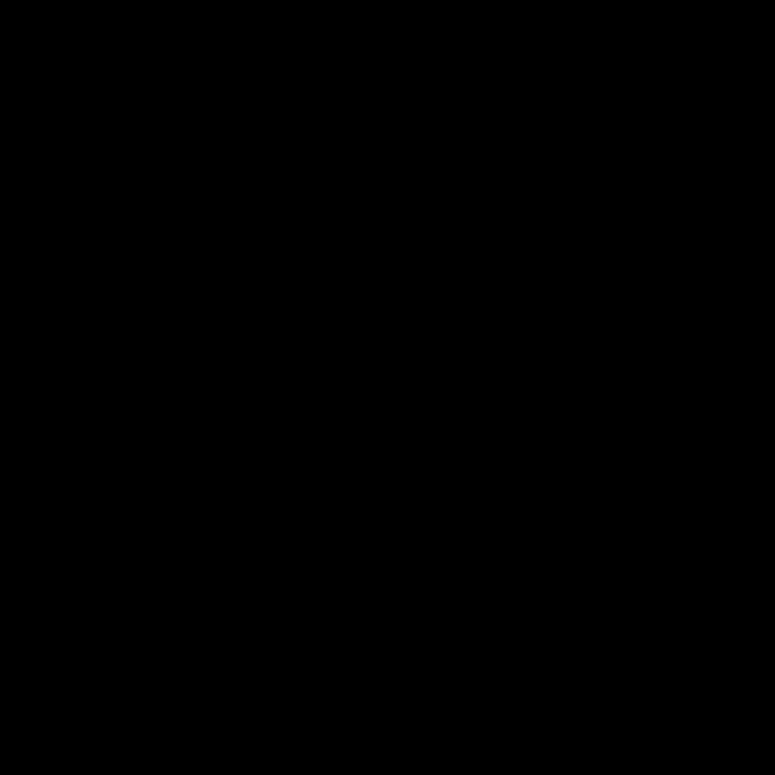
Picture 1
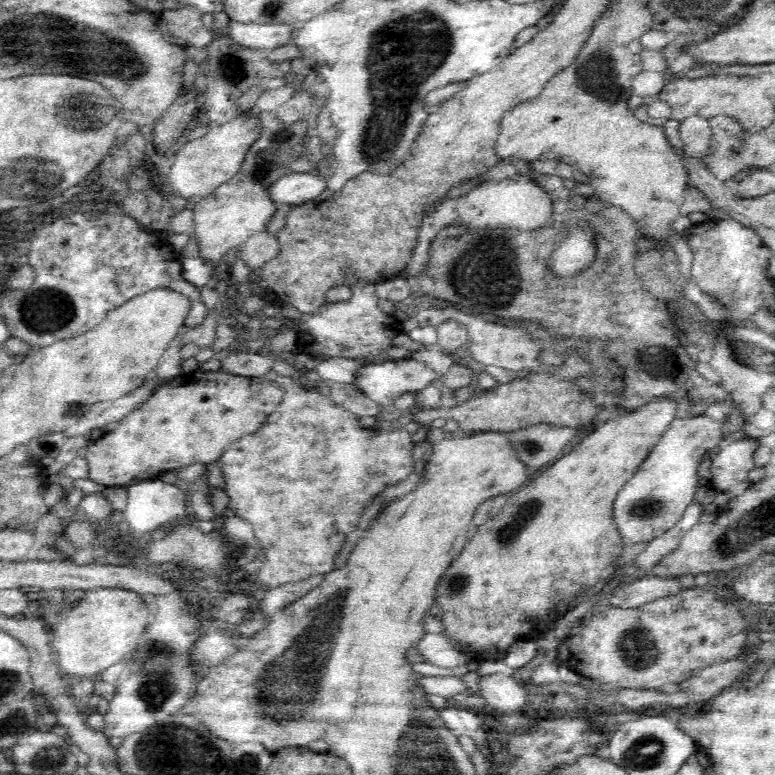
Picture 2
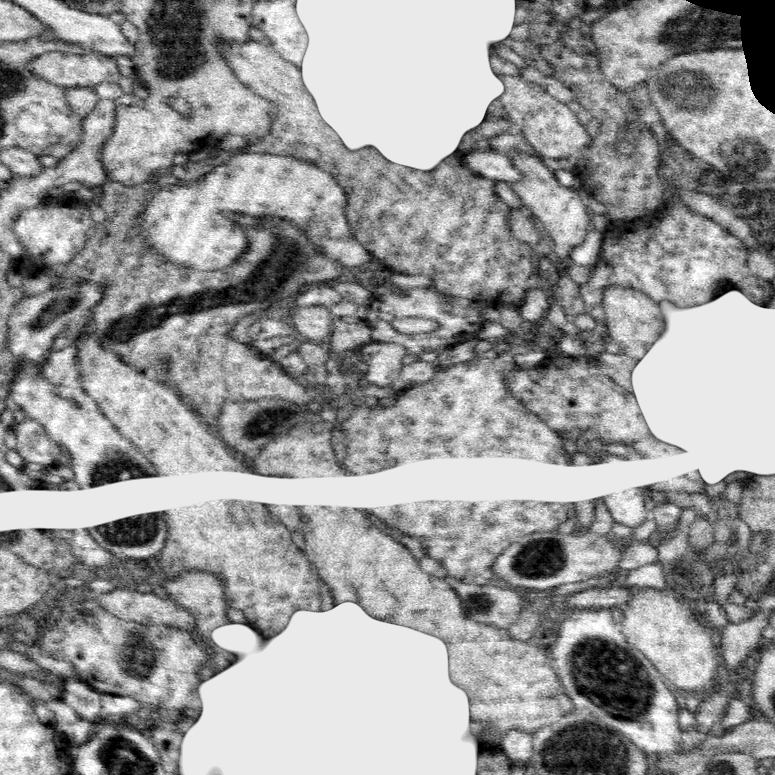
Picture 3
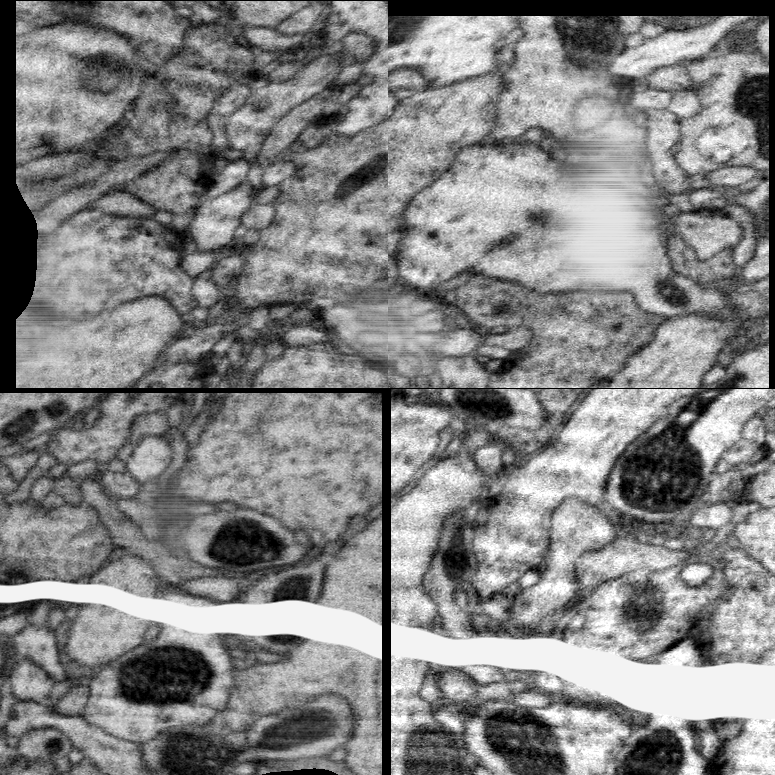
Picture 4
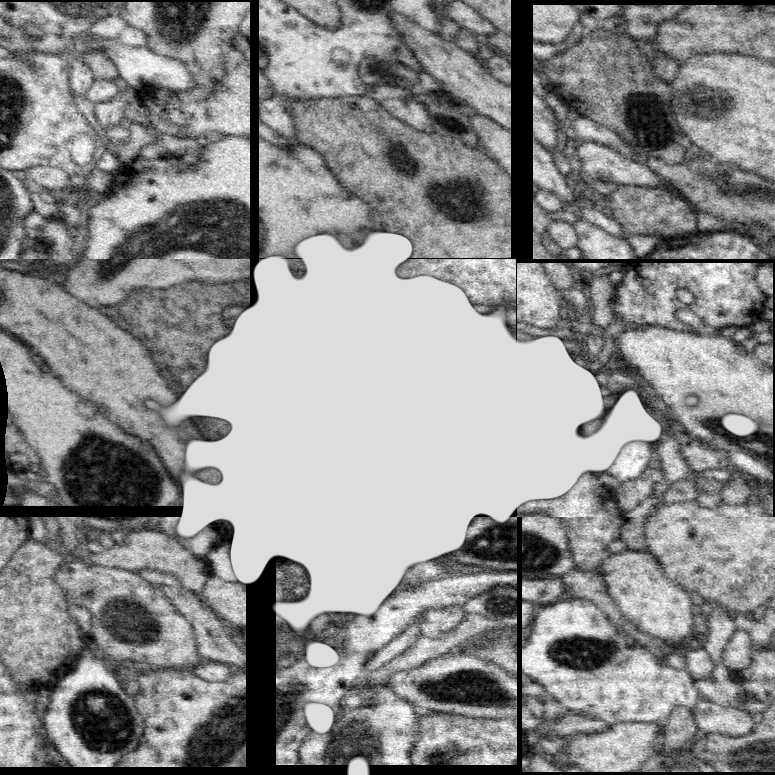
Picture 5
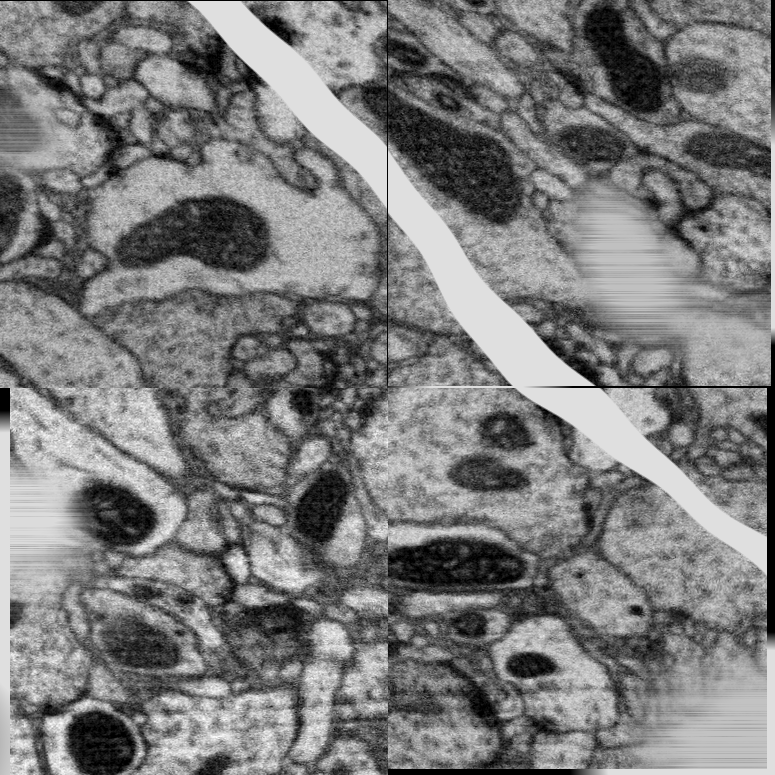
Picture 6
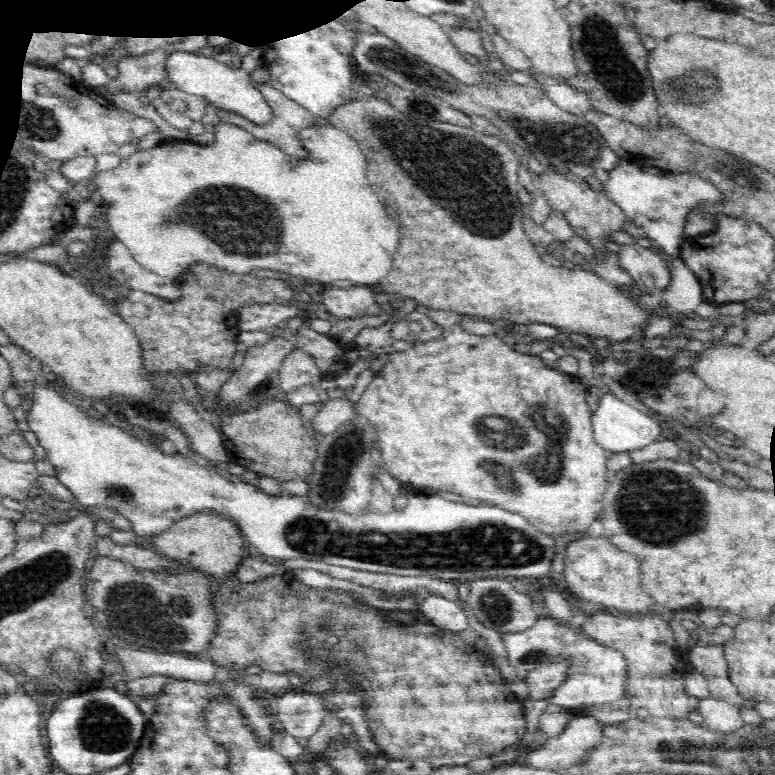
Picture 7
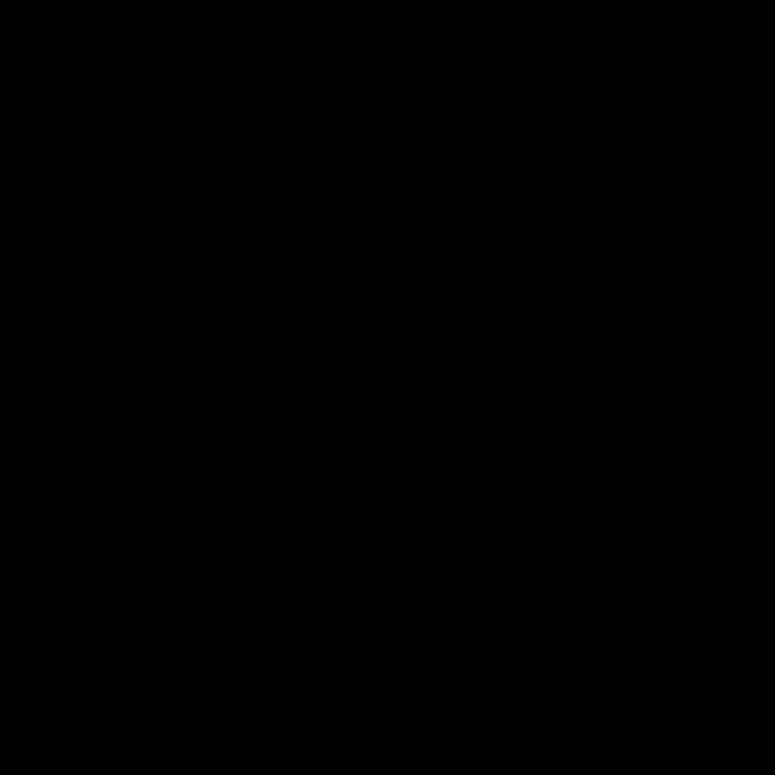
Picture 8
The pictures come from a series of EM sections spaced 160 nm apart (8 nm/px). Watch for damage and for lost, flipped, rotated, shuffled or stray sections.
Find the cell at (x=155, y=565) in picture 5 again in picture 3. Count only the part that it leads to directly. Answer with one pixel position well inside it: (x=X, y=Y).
(x=141, y=607)

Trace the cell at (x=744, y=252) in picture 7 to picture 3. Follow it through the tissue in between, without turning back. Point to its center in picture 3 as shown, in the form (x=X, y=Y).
(x=684, y=260)

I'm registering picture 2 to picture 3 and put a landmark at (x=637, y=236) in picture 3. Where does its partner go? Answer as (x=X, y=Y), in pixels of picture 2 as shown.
(x=135, y=250)

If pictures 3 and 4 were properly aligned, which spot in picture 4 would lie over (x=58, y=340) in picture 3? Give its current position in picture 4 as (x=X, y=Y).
(x=711, y=350)

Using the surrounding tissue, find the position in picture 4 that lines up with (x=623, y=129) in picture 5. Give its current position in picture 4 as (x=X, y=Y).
(x=186, y=106)

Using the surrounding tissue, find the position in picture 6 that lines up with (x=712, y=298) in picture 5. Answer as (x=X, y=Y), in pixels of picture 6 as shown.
(x=730, y=271)

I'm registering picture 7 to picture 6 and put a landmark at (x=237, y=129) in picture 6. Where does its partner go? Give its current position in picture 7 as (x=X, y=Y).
(x=250, y=116)

